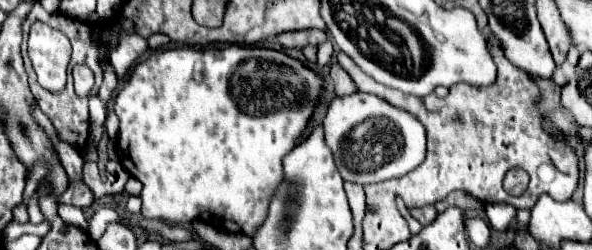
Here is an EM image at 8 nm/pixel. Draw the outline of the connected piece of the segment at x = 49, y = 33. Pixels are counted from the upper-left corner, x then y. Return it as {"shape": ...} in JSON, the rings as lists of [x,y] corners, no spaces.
{"shape":[[[33,23],[29,31],[29,57],[37,81],[47,91],[63,91],[67,83],[67,63],[71,57],[69,39],[47,23]]]}

